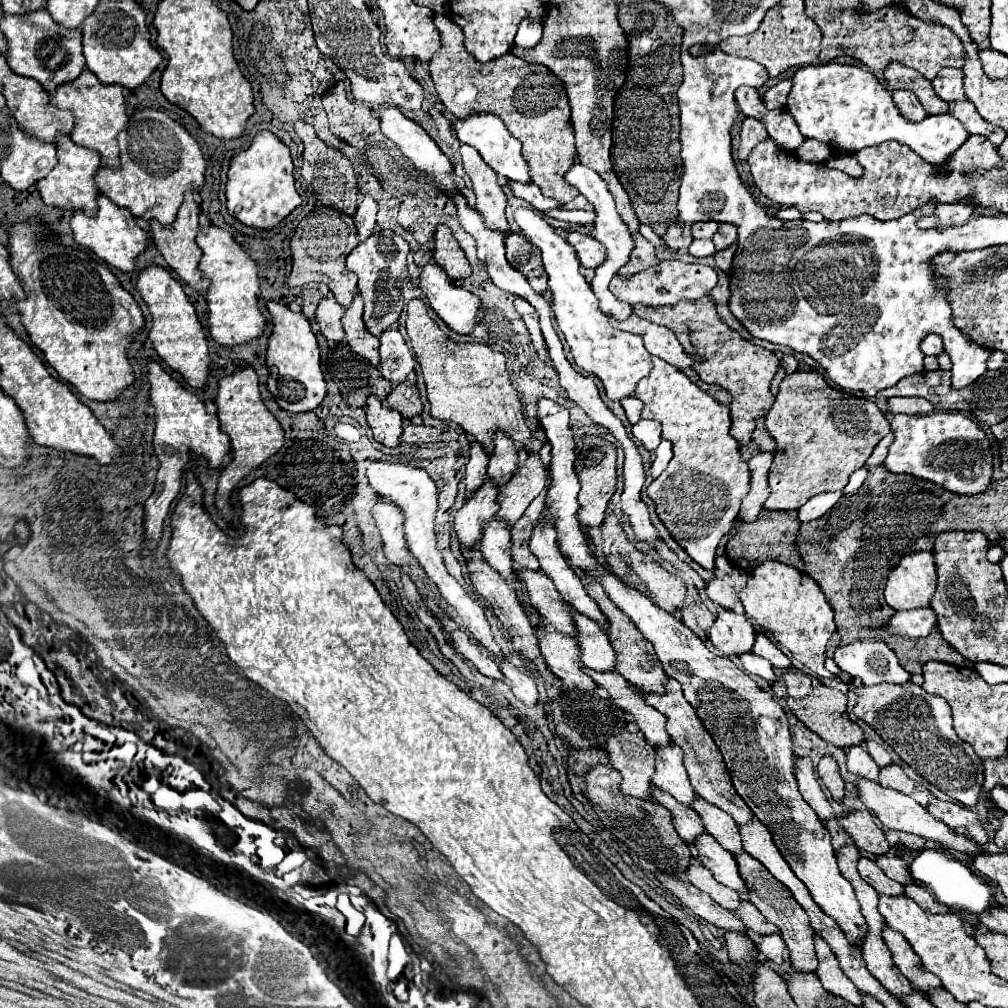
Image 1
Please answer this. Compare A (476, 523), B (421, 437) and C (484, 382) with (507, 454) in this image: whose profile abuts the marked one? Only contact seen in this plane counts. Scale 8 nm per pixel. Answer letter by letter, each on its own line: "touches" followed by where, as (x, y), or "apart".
A: touches (492, 483)
B: apart
C: touches (504, 434)

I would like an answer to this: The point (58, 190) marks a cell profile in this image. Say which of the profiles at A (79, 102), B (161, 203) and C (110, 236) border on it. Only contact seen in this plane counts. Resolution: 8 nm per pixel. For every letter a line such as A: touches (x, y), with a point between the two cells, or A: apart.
A: touches (87, 147)
B: touches (95, 180)
C: touches (86, 212)

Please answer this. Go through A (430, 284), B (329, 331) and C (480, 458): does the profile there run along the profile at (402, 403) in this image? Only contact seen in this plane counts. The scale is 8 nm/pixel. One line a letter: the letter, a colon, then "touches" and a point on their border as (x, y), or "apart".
A: apart
B: apart
C: apart

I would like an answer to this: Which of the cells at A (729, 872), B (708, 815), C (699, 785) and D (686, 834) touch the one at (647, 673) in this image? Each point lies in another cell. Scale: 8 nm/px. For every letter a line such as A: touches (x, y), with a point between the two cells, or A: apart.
A: apart
B: apart
C: touches (659, 693)
D: apart

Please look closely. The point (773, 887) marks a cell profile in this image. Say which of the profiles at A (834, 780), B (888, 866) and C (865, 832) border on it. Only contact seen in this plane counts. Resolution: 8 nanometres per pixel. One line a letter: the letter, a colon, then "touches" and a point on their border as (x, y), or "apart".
A: apart
B: apart
C: apart

